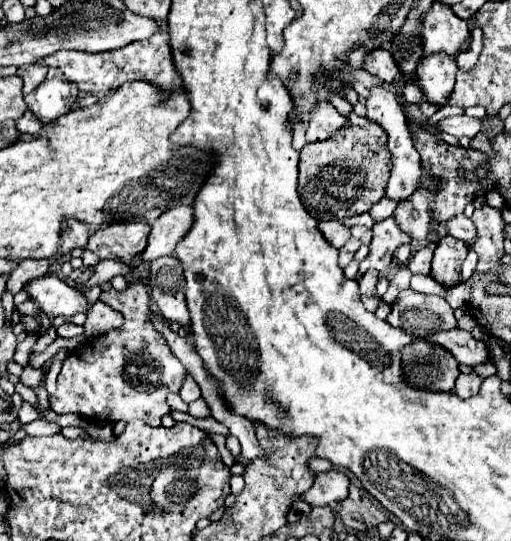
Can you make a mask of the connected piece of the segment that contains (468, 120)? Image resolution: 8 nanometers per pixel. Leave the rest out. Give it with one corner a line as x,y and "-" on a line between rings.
451,116
451,118
443,118
439,122
439,130
447,132
455,138
461,138
461,136
473,138
481,130
481,120
471,118
471,116

